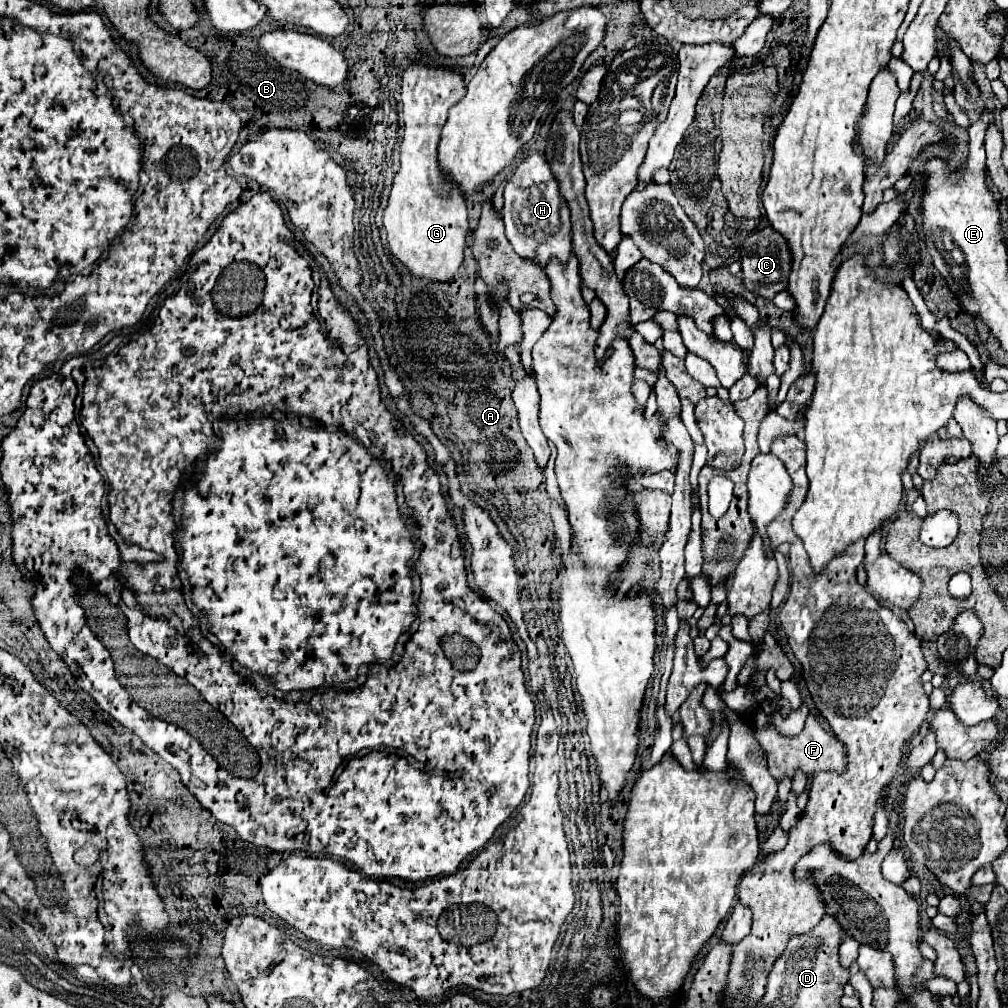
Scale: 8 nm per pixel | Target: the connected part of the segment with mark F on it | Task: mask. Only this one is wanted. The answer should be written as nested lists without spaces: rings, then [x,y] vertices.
[[[808,714],[806,726],[798,736],[782,736],[778,732],[778,728],[774,726],[774,722],[770,720],[770,716],[768,716],[768,724],[762,730],[756,728],[750,718],[744,718],[744,722],[752,726],[758,744],[764,748],[770,774],[776,778],[776,782],[780,782],[784,778],[792,780],[796,770],[802,770],[804,774],[816,774],[816,772],[824,772],[824,770],[830,770],[830,772],[844,772],[846,770],[846,748],[842,748],[842,742],[836,736],[832,736],[832,732],[828,734],[822,728],[820,720],[814,714]]]

